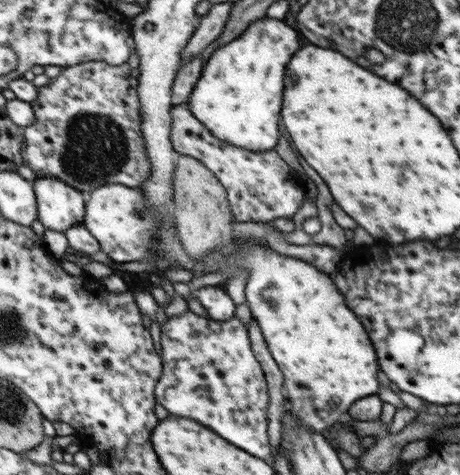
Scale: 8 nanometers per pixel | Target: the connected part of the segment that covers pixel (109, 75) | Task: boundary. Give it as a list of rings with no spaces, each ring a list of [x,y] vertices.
[[[101,61],[79,63],[64,67],[49,84],[37,88],[38,96],[31,105],[35,121],[24,127],[21,156],[36,178],[51,176],[61,182],[89,193],[99,187],[119,183],[125,187],[140,187],[151,174],[151,163],[142,136],[142,111],[138,96],[139,79],[131,75],[127,62],[115,66]]]

